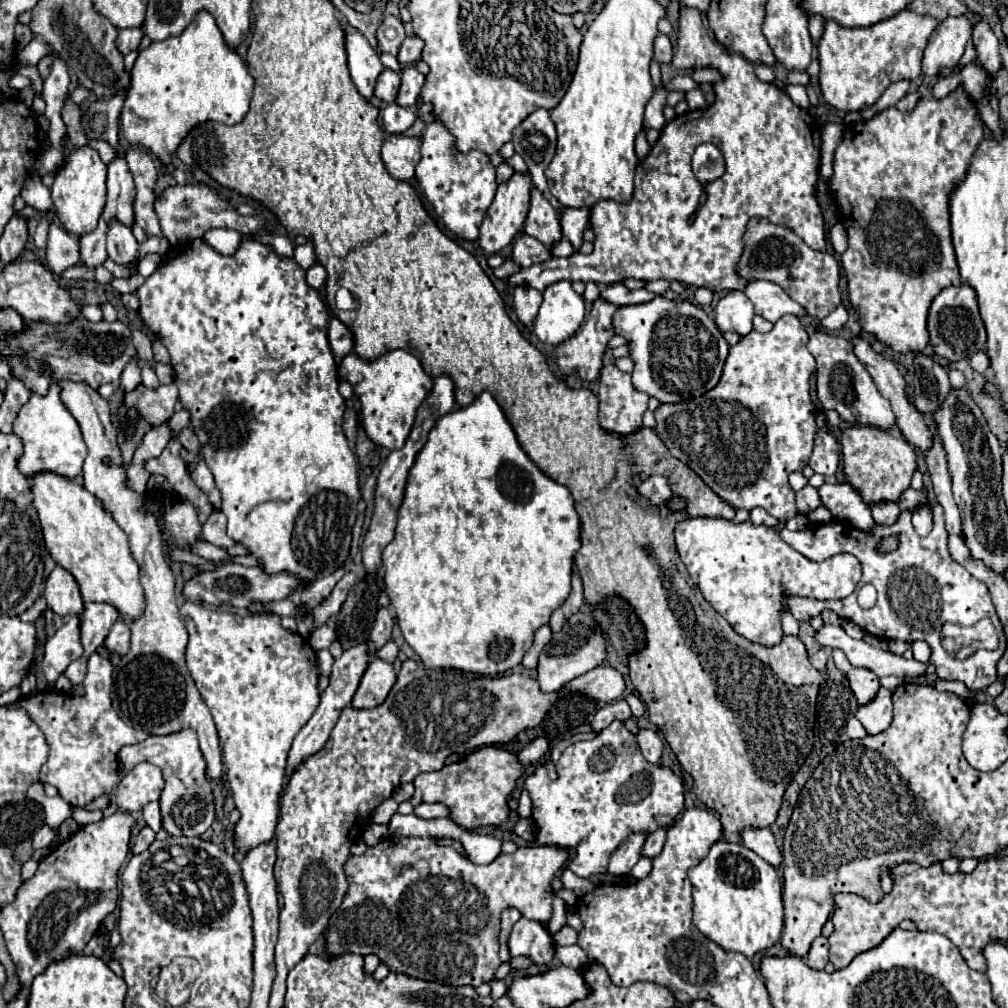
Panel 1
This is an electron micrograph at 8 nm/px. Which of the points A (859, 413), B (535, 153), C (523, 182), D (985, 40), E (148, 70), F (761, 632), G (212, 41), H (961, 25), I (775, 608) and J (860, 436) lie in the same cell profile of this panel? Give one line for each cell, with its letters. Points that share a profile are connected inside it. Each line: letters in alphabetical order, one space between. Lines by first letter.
A
B
C
D
E G
F I
H
J

